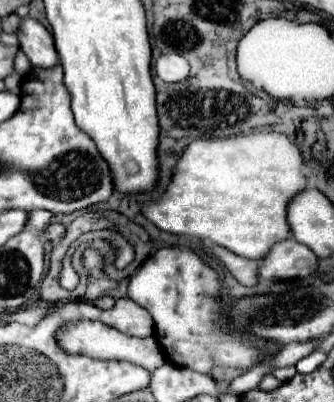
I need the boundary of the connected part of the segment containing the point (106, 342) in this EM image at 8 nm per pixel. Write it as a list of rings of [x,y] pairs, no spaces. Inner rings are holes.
[[[79,320],[79,322],[65,324],[59,330],[57,340],[59,340],[61,348],[69,354],[84,354],[95,359],[104,360],[127,360],[127,362],[133,362],[141,368],[149,368],[149,372],[155,372],[157,368],[167,364],[167,360],[161,354],[161,348],[159,348],[155,338],[133,338],[133,336],[121,334],[119,330],[115,330],[111,326],[105,326],[105,324],[93,322],[93,320]]]

